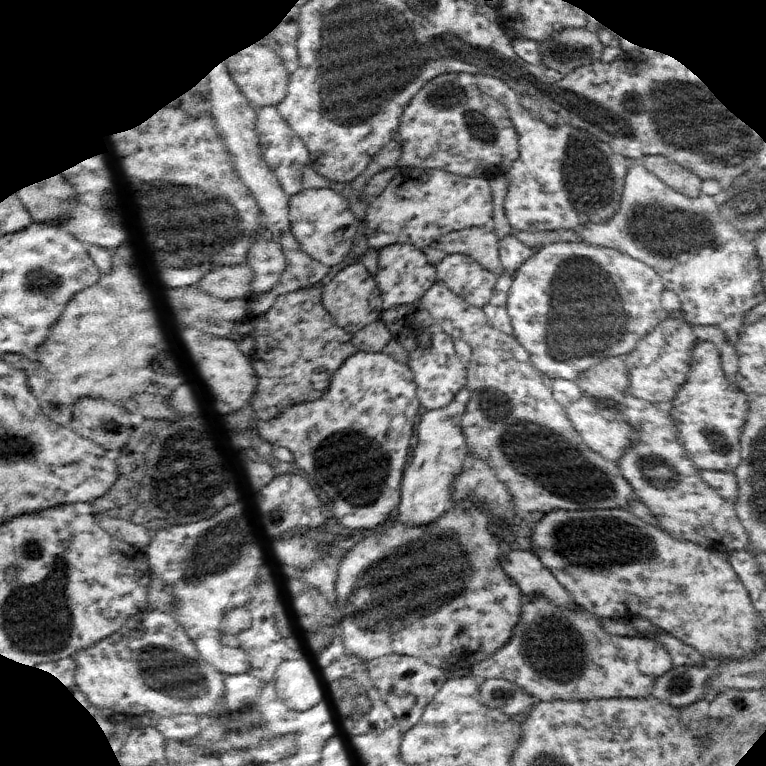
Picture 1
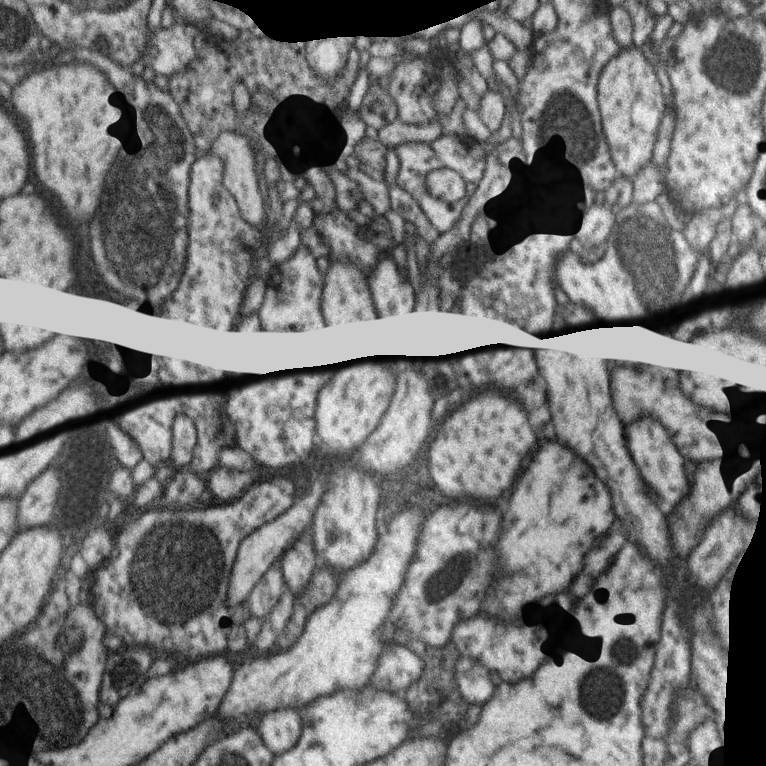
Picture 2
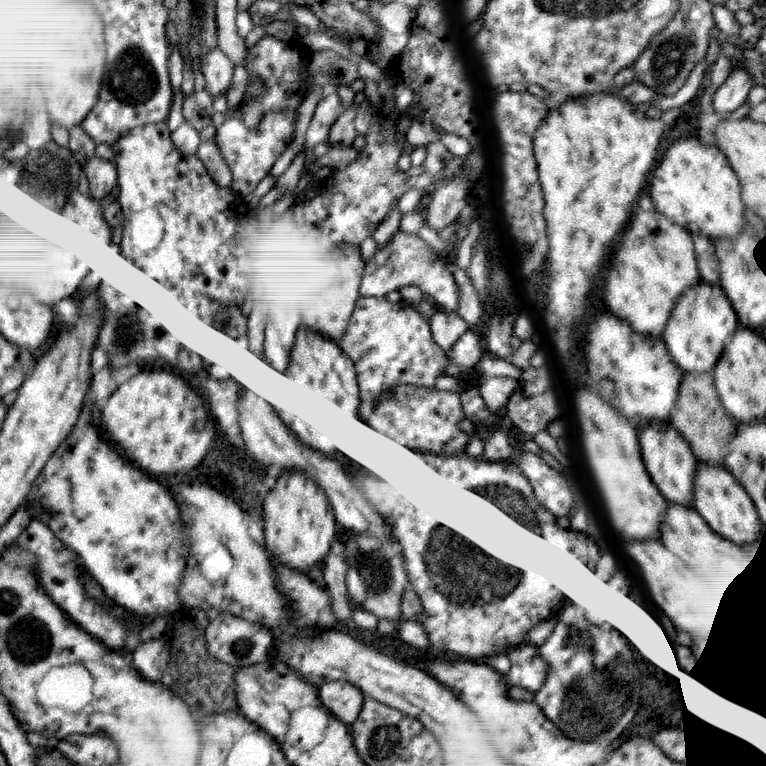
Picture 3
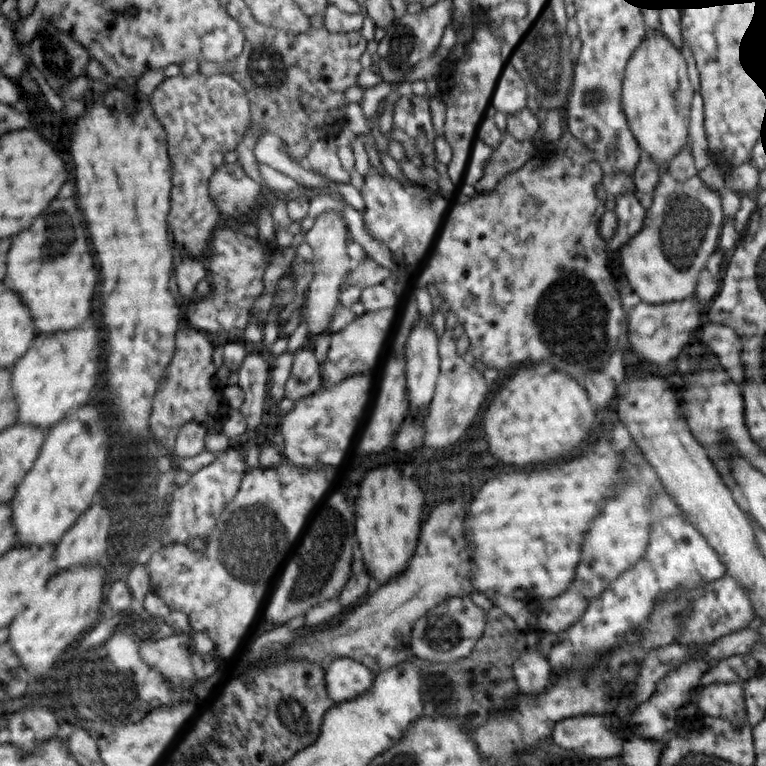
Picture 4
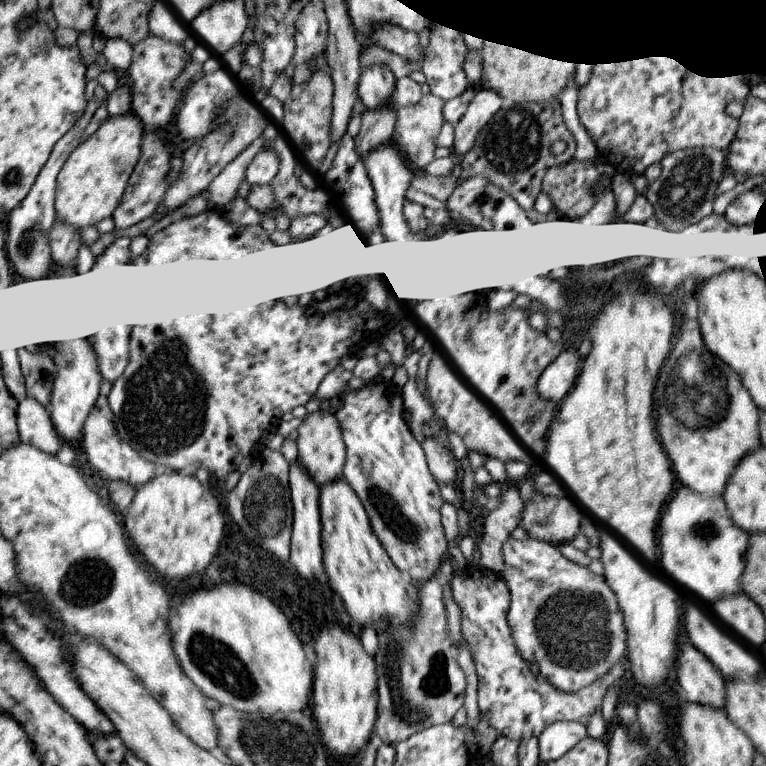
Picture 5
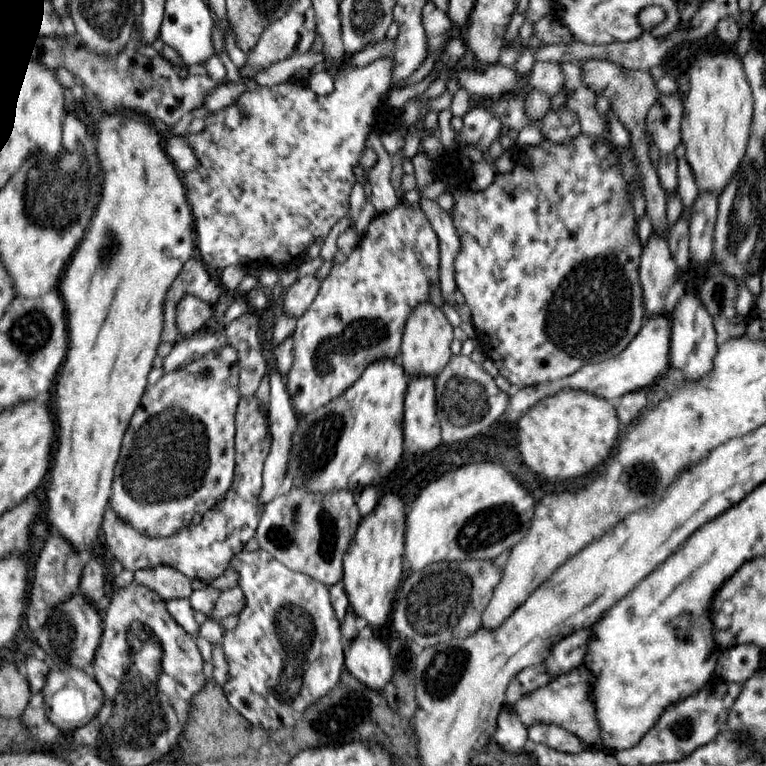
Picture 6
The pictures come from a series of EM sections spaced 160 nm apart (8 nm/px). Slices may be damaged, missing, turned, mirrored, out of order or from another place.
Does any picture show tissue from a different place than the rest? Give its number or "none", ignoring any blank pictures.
1

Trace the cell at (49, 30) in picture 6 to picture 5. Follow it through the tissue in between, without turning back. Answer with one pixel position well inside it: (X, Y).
(747, 207)

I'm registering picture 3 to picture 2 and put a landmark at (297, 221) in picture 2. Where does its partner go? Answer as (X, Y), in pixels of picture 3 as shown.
(410, 180)

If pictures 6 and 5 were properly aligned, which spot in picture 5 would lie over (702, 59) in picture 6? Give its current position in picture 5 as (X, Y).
(122, 151)

